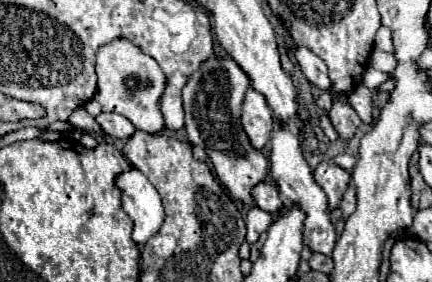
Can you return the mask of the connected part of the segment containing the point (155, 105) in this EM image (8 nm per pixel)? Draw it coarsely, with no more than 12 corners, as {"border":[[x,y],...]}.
{"border":[[131,40],[97,50],[103,112],[165,130],[165,74]]}

